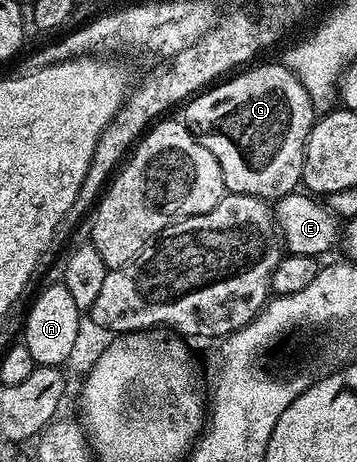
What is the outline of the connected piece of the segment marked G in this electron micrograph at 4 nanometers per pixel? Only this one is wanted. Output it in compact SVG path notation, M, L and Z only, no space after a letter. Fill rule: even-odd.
M285 64L257 65L190 97L184 105L184 124L204 148L212 151L216 163L220 163L229 192L277 199L299 188L304 167L304 147L316 120L316 106L300 79Z

